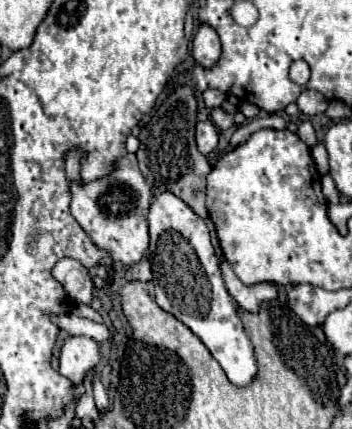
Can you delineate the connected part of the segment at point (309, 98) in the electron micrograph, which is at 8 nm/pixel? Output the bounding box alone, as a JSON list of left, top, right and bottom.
[295,88,327,116]

